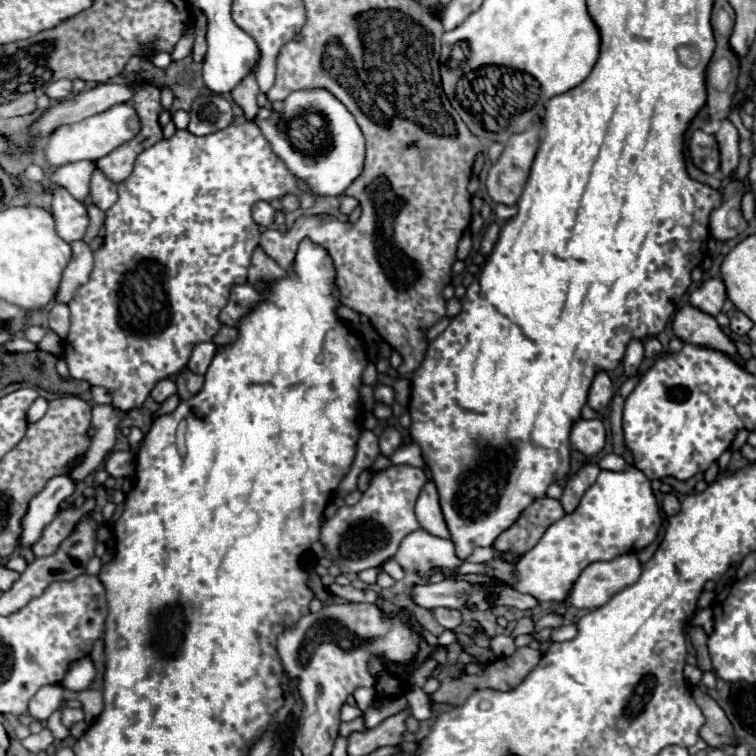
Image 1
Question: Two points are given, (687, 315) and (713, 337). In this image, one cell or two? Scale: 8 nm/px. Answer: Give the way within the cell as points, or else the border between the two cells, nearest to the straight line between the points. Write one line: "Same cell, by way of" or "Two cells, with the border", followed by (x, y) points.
Same cell, by way of (711, 327)

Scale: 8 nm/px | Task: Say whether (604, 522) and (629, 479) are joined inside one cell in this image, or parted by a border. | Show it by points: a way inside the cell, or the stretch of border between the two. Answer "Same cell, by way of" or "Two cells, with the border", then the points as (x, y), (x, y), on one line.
Same cell, by way of (610, 499)

